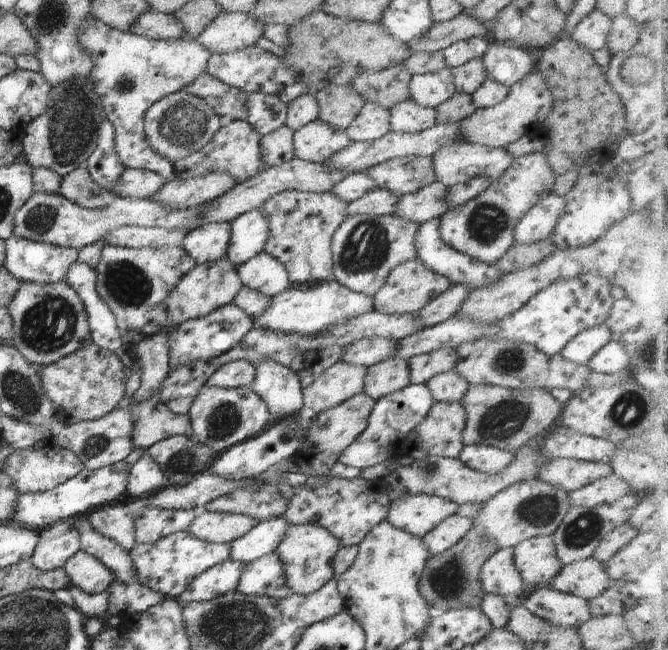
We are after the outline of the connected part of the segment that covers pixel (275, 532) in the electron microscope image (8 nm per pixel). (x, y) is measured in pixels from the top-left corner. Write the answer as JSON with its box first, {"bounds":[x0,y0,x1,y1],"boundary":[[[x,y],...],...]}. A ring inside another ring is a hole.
{"bounds":[229,517,292,563],"boundary":[[[274,517],[260,521],[244,536],[230,543],[229,559],[239,563],[249,563],[261,556],[274,553],[286,529],[292,525],[284,517]]]}

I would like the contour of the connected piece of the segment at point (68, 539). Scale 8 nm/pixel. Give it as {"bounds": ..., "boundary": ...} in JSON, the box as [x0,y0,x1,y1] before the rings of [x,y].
{"bounds":[29,527,80,571],"boundary":[[[71,527],[60,536],[40,538],[29,560],[43,571],[62,569],[66,561],[80,549],[79,532]]]}

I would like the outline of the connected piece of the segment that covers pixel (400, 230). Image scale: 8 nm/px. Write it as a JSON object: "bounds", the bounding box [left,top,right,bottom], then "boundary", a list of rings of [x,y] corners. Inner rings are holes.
{"bounds":[332,214,420,297],"boundary":[[[398,214],[394,215],[346,215],[336,232],[332,235],[333,277],[342,286],[355,293],[364,293],[373,297],[386,282],[390,271],[399,264],[417,258],[416,240],[420,224],[407,221]]]}

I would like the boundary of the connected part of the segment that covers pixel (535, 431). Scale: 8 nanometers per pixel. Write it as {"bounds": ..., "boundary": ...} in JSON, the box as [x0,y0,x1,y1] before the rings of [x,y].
{"bounds":[461,385,561,454],"boundary":[[[469,385],[461,400],[466,411],[464,442],[498,447],[514,454],[529,440],[546,434],[561,415],[560,404],[541,388],[507,389],[496,385]]]}

